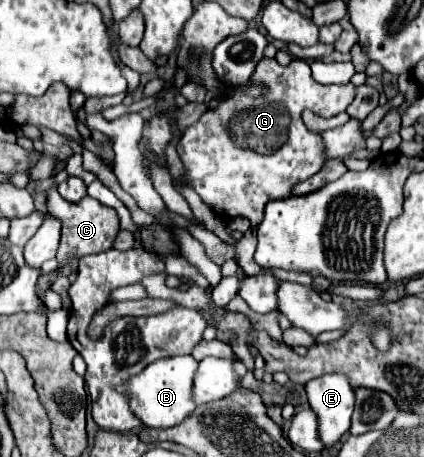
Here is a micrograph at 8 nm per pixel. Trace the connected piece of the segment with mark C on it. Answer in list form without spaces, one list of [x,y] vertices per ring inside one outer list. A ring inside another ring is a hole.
[[[51,188],[47,192],[47,210],[49,214],[57,216],[63,222],[63,232],[61,232],[61,246],[57,252],[57,262],[59,268],[63,264],[67,264],[71,258],[81,258],[85,252],[105,252],[109,248],[113,248],[113,240],[117,236],[117,232],[121,230],[119,226],[119,216],[113,208],[101,204],[99,200],[85,196],[81,202],[71,204],[67,200],[61,198],[61,194],[57,192],[57,188]]]

